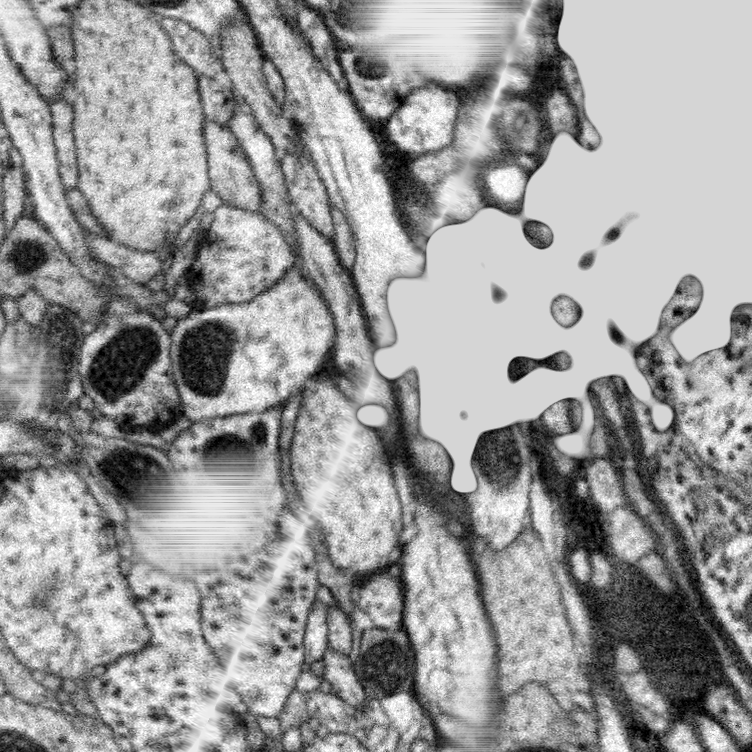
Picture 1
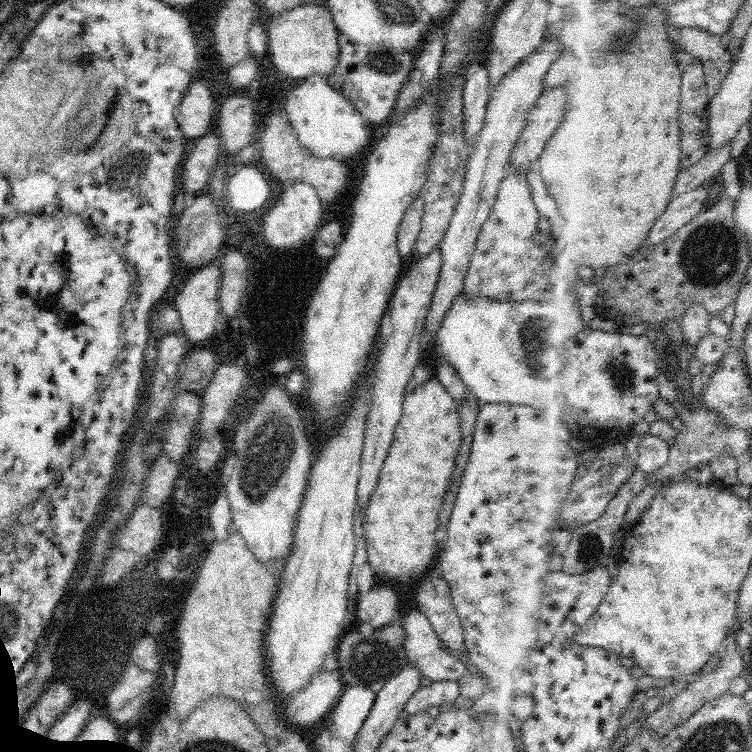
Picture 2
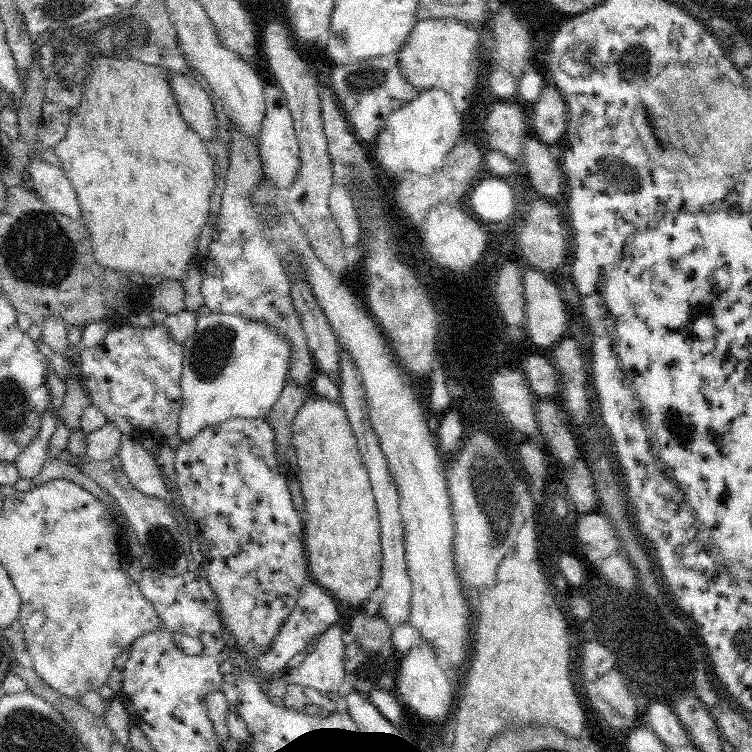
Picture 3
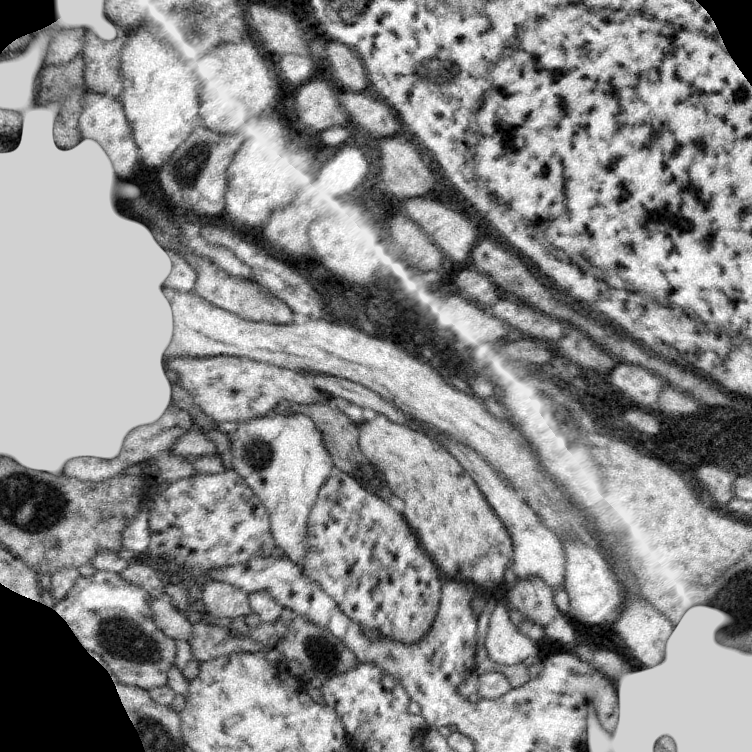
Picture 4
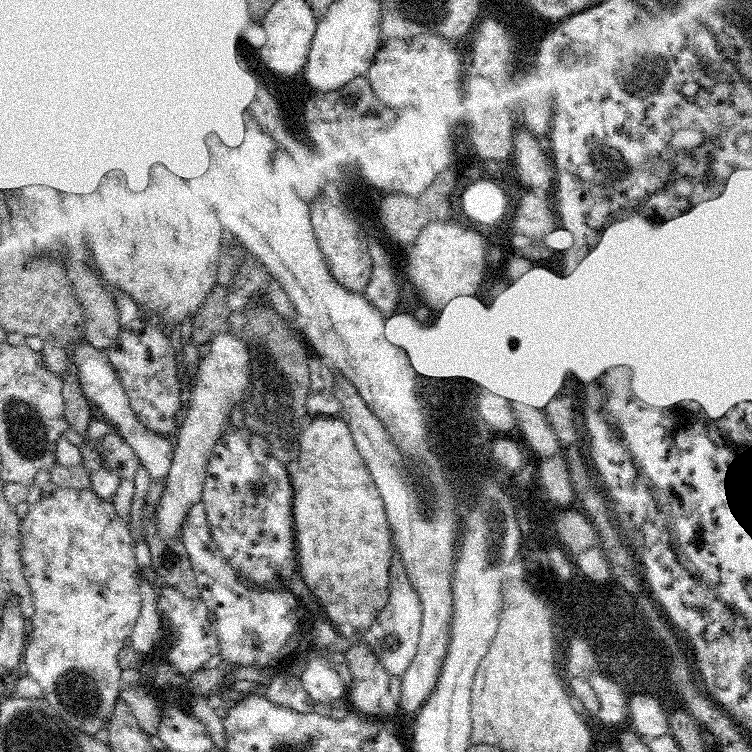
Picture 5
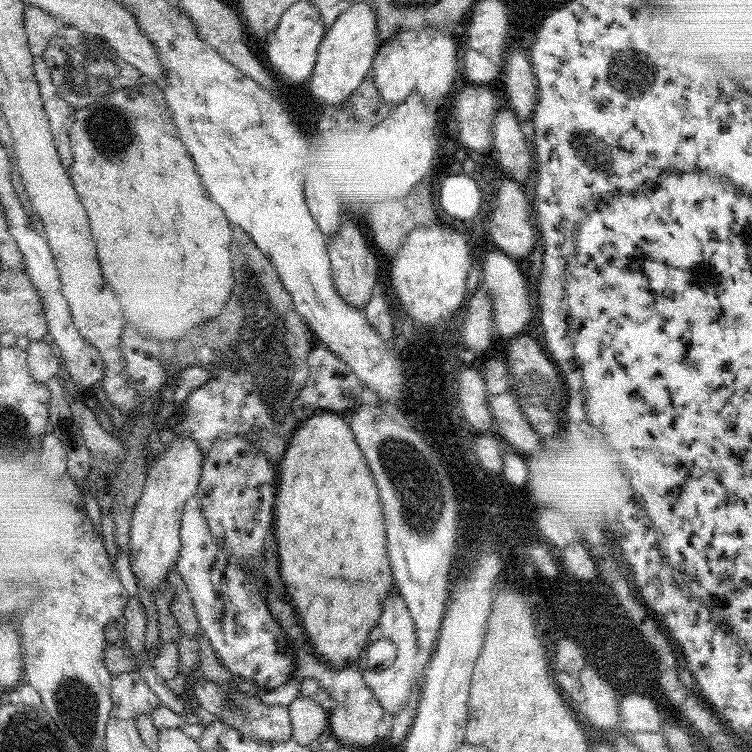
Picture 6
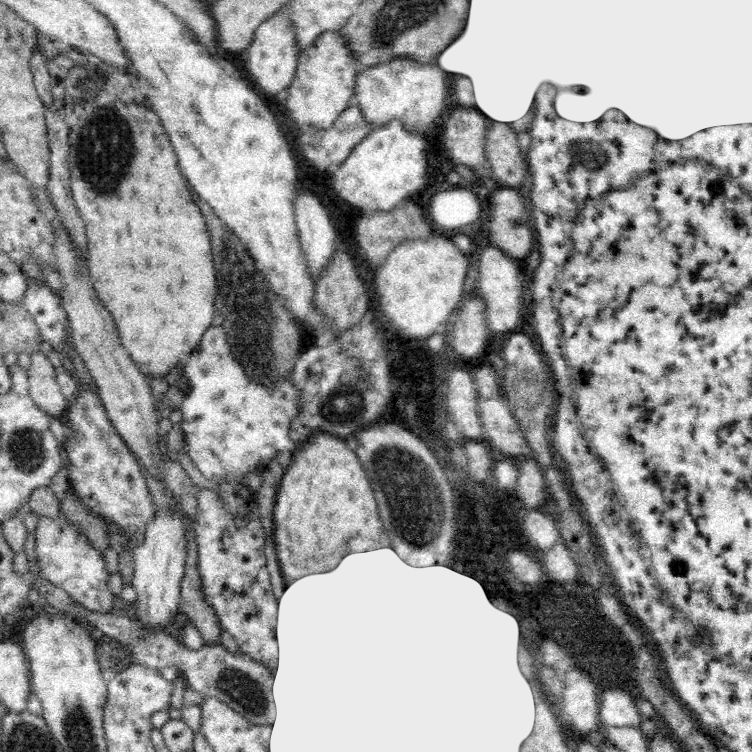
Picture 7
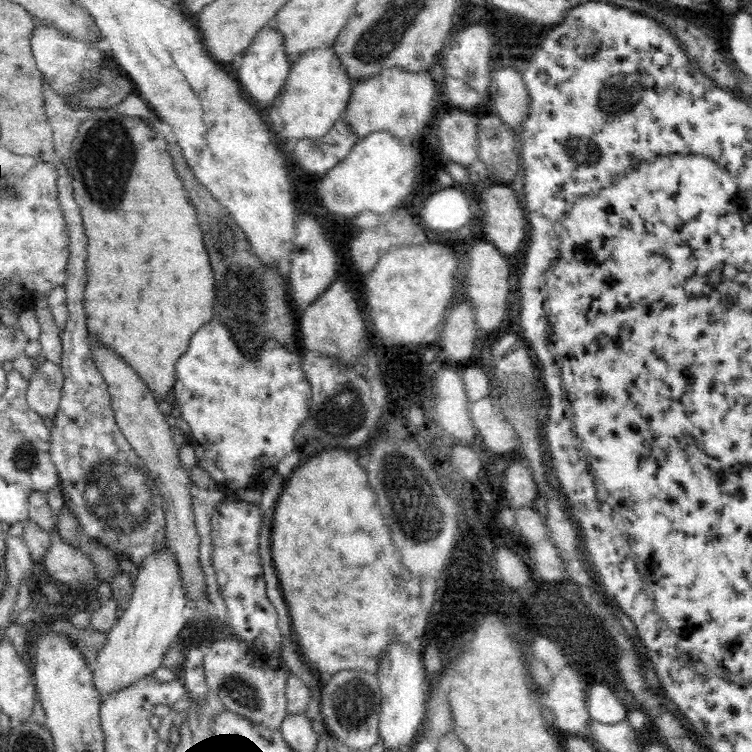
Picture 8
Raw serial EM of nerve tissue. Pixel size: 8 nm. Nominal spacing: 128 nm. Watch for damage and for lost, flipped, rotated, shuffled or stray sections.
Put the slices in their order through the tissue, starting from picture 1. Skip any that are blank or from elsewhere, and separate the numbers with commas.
1, 2, 3, 4, 5, 6, 7, 8

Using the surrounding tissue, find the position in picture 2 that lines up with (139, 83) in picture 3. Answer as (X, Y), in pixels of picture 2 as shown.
(610, 90)

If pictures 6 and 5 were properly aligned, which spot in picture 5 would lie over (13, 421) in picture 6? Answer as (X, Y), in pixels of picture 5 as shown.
(30, 428)

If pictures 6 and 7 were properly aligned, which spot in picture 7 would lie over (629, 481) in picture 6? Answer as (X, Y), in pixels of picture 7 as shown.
(625, 484)

